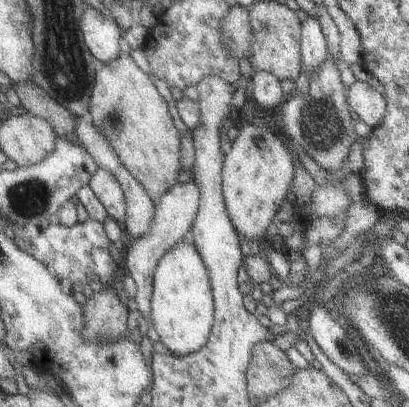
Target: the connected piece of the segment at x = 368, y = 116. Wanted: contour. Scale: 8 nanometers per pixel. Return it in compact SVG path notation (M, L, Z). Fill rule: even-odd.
M356 81L347 87L346 96L350 112L355 118L359 118L372 128L380 124L384 118L387 103L385 97L370 83Z

